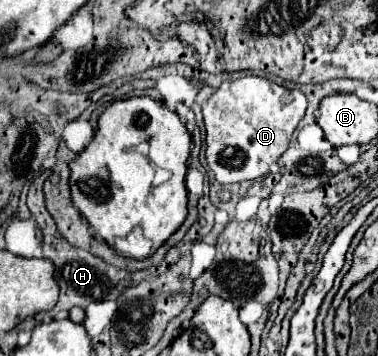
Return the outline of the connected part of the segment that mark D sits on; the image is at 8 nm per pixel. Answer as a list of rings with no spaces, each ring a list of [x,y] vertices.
[[[242,76],[226,80],[202,106],[206,126],[206,162],[220,184],[256,180],[268,174],[268,166],[276,162],[288,148],[292,132],[306,112],[306,96],[300,90],[288,90],[262,76]]]

